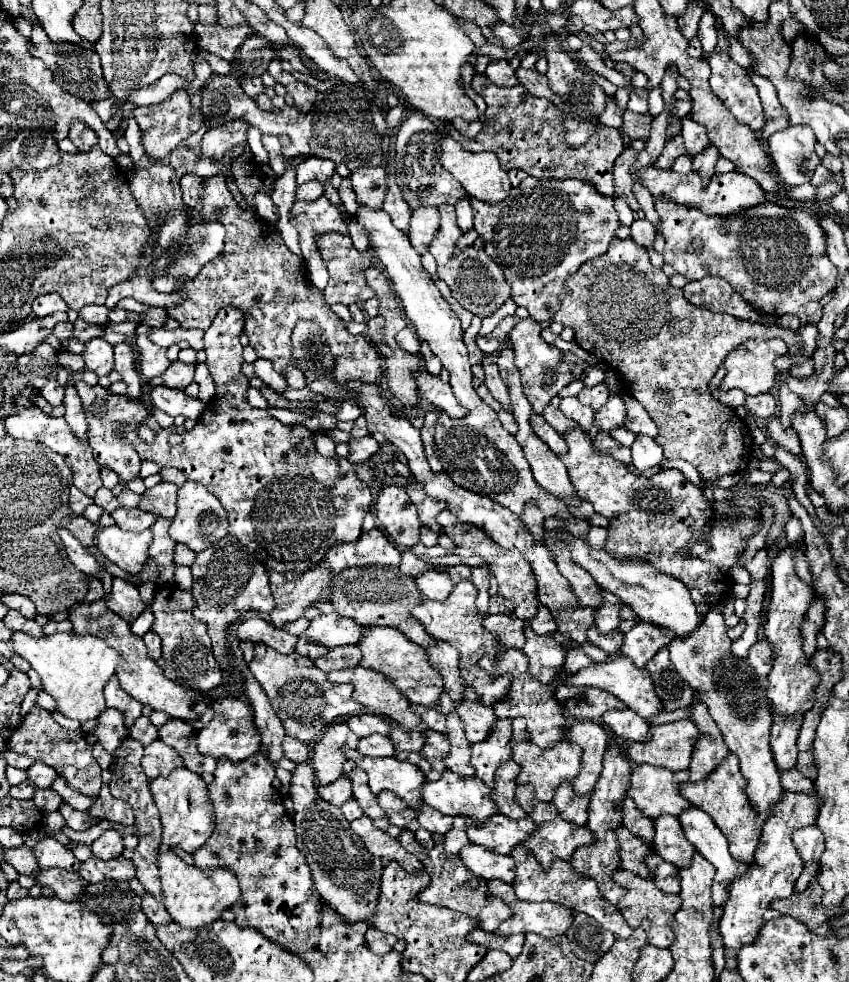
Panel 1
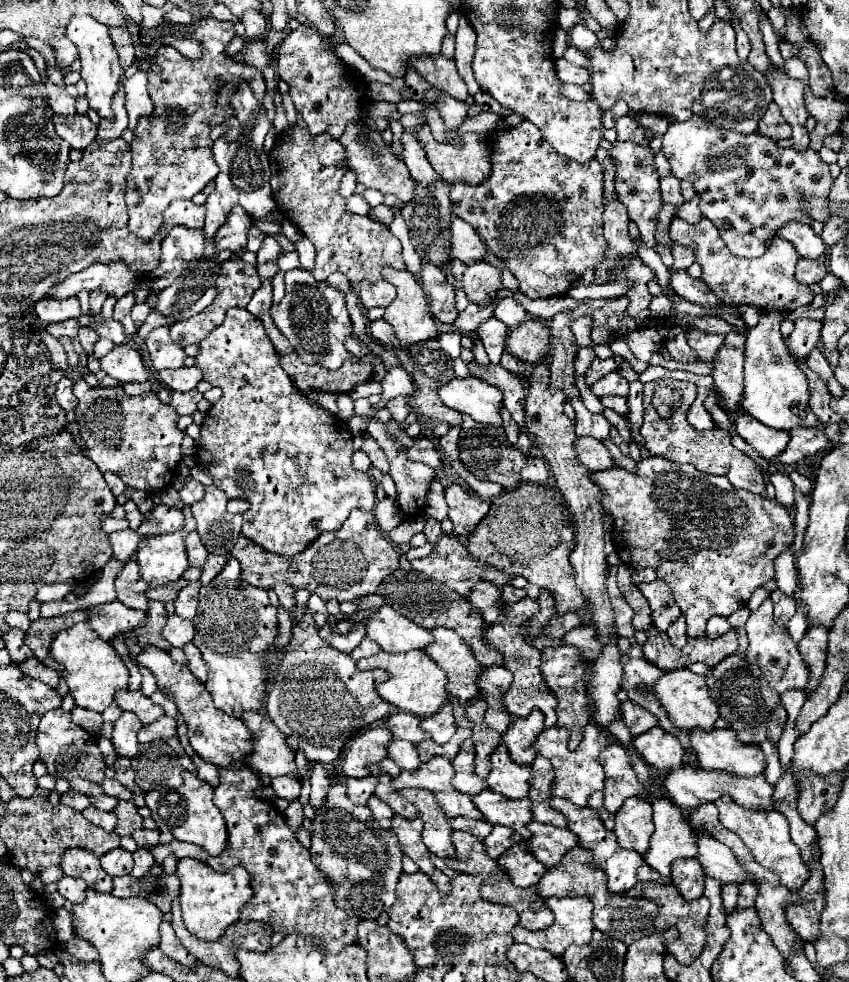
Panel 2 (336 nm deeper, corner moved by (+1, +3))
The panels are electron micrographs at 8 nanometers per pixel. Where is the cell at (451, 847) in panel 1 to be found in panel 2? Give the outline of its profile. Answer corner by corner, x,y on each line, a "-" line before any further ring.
494,825
492,833
484,839
484,845
486,845
486,851
492,859
498,859
504,851
508,851
512,845
520,843
520,835
516,835
516,831
512,831
510,827
504,827
504,825

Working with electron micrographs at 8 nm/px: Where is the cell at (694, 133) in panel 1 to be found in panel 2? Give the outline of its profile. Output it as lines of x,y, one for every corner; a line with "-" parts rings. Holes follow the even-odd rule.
690,117
682,123
670,123
662,137
662,151
672,165
672,175
692,183
700,195
702,215
716,225
736,257
754,259
764,255
784,223
826,223
830,217
824,199
828,199
832,177
828,165
812,149
782,149
758,131
744,135
716,127
704,117
-
802,199
808,199
810,205
804,207

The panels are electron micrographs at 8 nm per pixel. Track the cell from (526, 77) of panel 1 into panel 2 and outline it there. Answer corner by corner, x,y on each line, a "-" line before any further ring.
564,85
562,87
562,93
568,97
568,99
572,99
572,101
588,101
590,99
590,93
586,93
580,85

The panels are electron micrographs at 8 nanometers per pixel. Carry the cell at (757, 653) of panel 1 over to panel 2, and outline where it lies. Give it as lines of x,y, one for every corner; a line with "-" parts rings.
772,591
772,597
774,601
774,619
780,623
780,625
786,625
790,621
790,617
796,613
796,603
792,603
792,595
784,595
782,591

